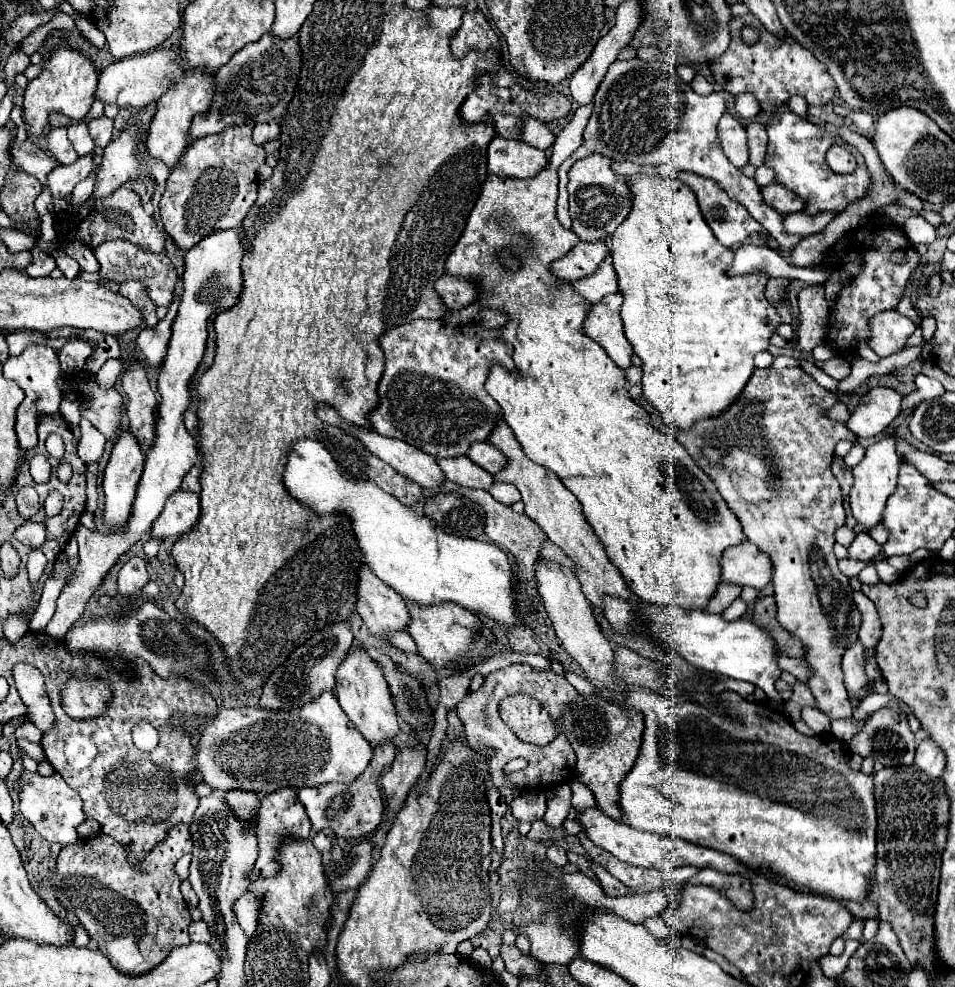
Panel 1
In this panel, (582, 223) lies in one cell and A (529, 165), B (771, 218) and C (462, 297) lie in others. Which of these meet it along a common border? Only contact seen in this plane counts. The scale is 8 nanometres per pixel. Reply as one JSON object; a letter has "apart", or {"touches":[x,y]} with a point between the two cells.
{"A":"apart","B":{"touches":[588,155]},"C":"apart"}

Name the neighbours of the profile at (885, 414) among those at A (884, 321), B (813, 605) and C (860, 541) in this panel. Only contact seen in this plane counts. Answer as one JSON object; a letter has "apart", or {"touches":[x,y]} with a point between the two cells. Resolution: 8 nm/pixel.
{"A":"apart","B":{"touches":[851,431]},"C":"apart"}

